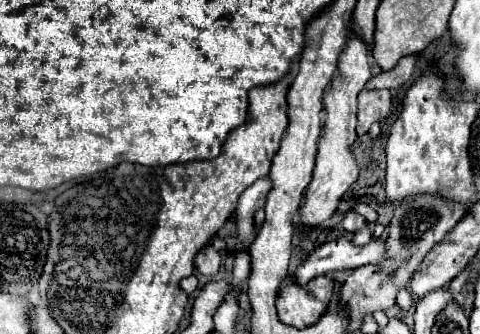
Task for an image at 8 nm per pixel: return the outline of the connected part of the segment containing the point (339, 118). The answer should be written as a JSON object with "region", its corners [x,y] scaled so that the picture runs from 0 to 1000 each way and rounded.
{"region":[[[731,105],[723,147],[715,147],[715,171],[706,177],[706,225],[694,237],[685,272],[673,290],[677,308],[677,374],[673,374],[673,404],[665,422],[665,458],[660,458],[660,488],[652,506],[652,542],[640,560],[635,584],[635,614],[627,620],[627,662],[635,680],[660,680],[669,674],[690,638],[702,626],[715,578],[727,566],[727,554],[744,536],[748,506],[740,488],[740,470],[731,464],[727,440],[744,416],[744,284],[760,260],[760,249],[773,231],[773,201],[769,201],[769,159],[765,135]]]}

